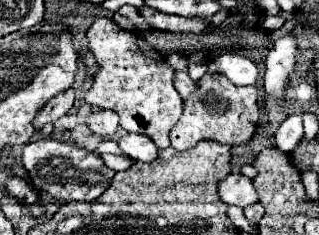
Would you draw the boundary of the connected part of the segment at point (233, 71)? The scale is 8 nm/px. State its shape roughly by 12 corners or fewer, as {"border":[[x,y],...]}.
{"border":[[237,54],[208,61],[210,74],[223,74],[235,86],[255,84],[257,66]]}

